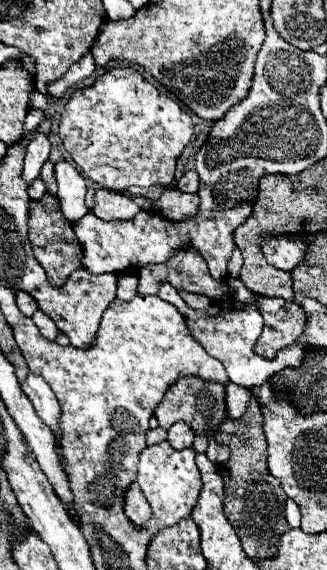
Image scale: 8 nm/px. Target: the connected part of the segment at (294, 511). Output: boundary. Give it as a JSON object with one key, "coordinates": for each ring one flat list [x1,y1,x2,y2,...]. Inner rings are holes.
{"coordinates":[[290,498,286,502,286,520,288,520,288,524,292,528,300,528,300,510,298,510,298,506]]}

